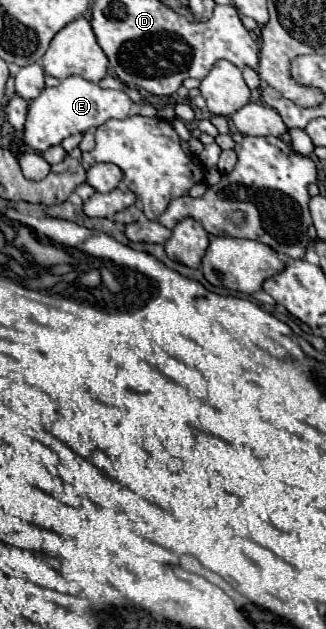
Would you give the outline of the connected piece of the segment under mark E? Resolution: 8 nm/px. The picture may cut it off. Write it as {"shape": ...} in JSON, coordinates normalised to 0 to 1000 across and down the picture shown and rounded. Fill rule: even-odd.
{"shape":[[[239,119],[202,122],[172,138],[141,138],[110,157],[86,161],[86,183],[67,208],[67,221],[104,240],[135,240],[160,231],[178,231],[190,221],[288,205],[331,189],[387,189],[405,173],[405,157],[387,145],[313,141],[282,129],[264,129]]]}

